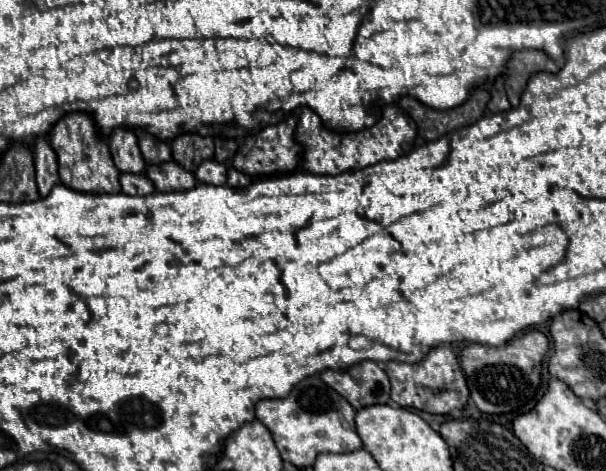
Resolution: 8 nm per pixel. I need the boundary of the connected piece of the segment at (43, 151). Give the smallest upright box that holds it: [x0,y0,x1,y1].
[34,136,60,196]

